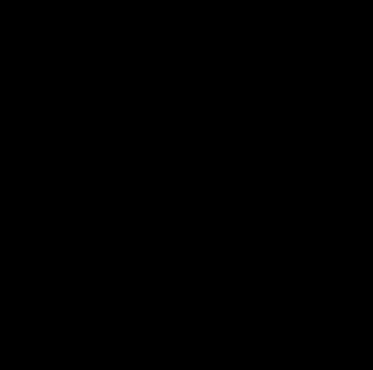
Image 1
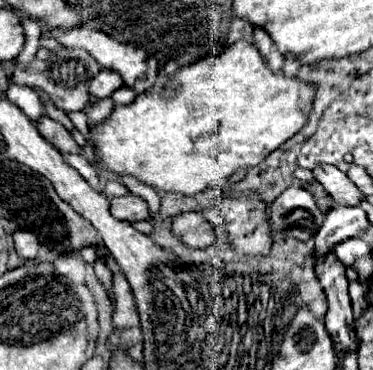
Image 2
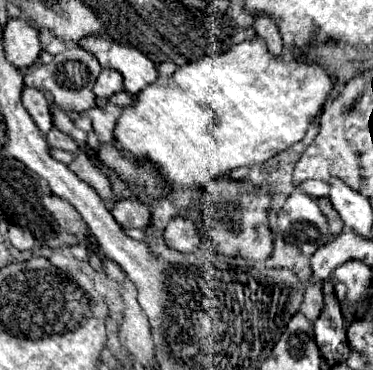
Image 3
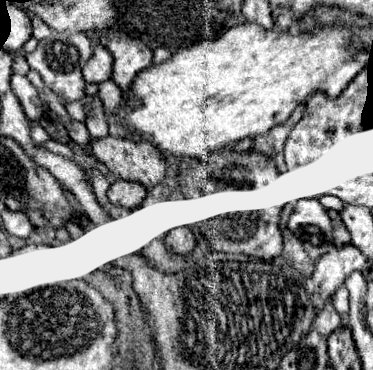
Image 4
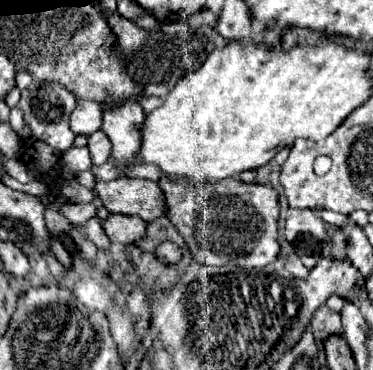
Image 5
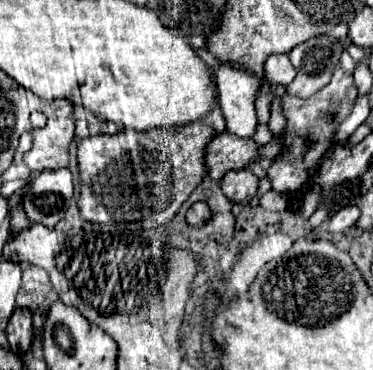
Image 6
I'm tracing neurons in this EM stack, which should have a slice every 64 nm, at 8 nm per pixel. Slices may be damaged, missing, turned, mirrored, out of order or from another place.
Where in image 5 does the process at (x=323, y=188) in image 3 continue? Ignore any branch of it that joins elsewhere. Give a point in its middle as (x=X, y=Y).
(x=338, y=221)

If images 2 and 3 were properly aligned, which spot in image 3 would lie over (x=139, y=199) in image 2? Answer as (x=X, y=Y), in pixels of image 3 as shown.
(x=141, y=207)

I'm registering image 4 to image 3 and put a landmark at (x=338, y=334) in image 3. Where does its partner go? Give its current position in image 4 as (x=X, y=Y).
(x=349, y=346)

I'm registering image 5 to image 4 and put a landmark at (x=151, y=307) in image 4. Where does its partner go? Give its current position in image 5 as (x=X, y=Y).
(x=145, y=321)

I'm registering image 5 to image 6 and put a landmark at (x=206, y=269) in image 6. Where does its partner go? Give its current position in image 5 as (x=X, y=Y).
(x=156, y=311)

